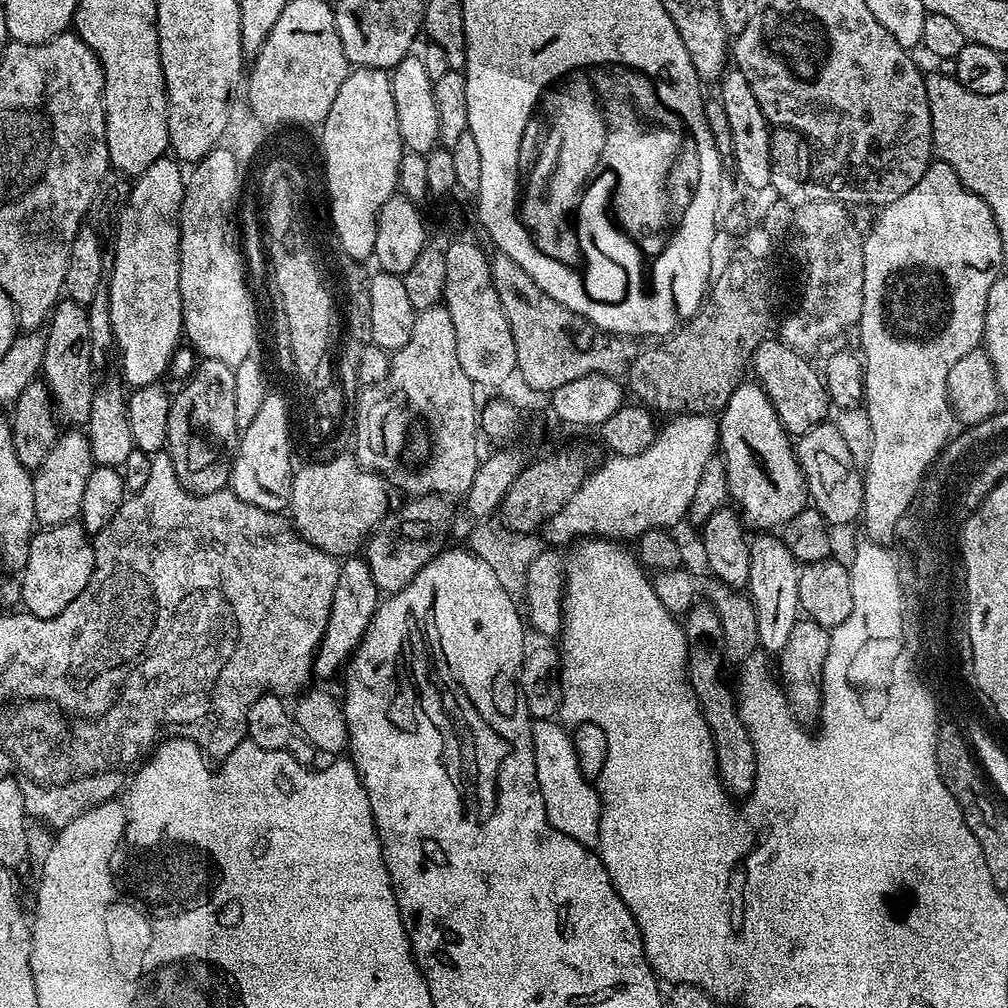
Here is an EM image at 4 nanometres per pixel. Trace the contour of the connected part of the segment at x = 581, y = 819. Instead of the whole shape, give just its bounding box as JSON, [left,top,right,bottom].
[531,719,602,849]

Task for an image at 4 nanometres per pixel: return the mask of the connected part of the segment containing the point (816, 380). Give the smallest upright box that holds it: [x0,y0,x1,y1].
[750,338,830,438]

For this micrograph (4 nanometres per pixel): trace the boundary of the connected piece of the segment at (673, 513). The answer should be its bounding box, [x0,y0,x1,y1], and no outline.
[540,413,719,546]

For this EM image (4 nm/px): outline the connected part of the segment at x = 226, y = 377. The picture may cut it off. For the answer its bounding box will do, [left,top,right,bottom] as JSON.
[166,359,238,496]

